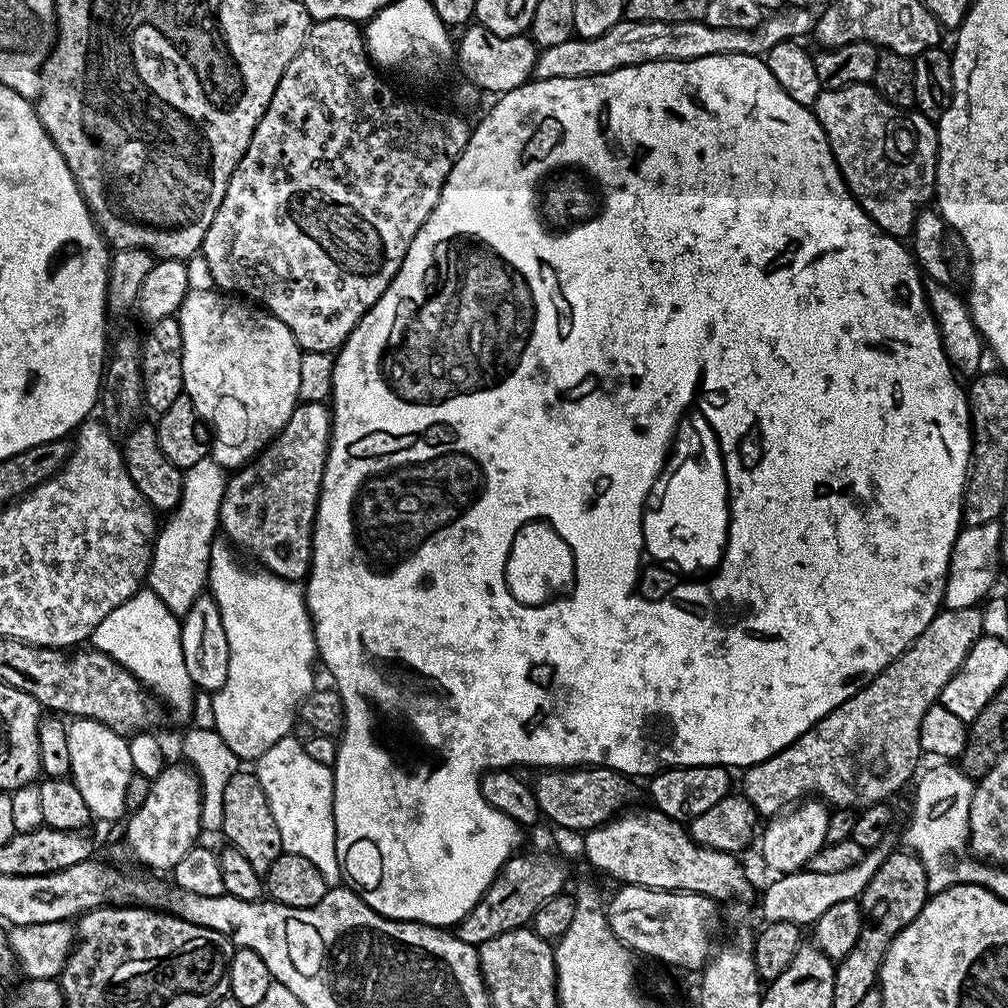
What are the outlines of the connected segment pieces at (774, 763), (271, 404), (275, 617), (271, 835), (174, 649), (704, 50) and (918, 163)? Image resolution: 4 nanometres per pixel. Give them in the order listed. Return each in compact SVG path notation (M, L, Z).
M979 607L954 610L944 608L918 634L918 638L886 670L871 677L849 700L842 702L830 714L826 714L806 734L802 734L790 746L786 746L770 759L743 769L742 795L756 808L761 817L771 818L803 801L819 797L833 809L859 810L870 804L887 801L908 779L917 775L916 763L922 759L920 751L920 727L926 710L939 701L942 690L950 678L962 666L970 646L984 635L982 611Z
M189 290L180 307L178 319L182 330L183 395L192 399L192 405L197 417L203 423L205 420L212 427L212 436L216 441L210 444L211 459L217 460L226 470L239 470L249 460L255 460L262 449L275 438L276 433L282 430L282 426L286 426L290 414L296 409L296 405L301 403L301 398L298 394L298 370L300 369L302 355L300 344L294 338L294 334L290 334L286 322L282 322L276 316L273 316L271 312L257 306L255 303L249 302L247 299L237 298L235 295L225 294L219 290Z
M227 539L213 540L206 588L218 602L222 614L226 642L230 642L230 670L220 690L211 693L211 723L241 762L254 762L266 754L274 742L293 735L292 727L298 724L300 705L317 687L312 663L316 660L318 645L316 635L312 633L312 616L308 612L305 589L295 580L283 580L275 572L243 568L239 558L237 549Z
M241 770L234 774L234 778L230 778L230 782L226 782L226 794L222 794L222 822L222 836L228 839L227 843L231 847L240 851L242 858L246 858L246 862L250 862L256 872L266 874L270 866L274 866L274 862L278 862L278 858L284 855L282 834L278 834L274 814L270 814L270 802L266 802L266 790L262 790L262 782L258 782L255 771Z
M151 589L138 590L122 606L111 611L88 640L95 651L120 663L145 689L166 702L178 721L184 722L191 716L196 689L183 661L180 620Z
M797 8L791 13L792 20L784 14L772 14L761 19L757 28L746 30L730 30L705 24L703 20L690 22L634 22L622 19L606 34L598 38L585 40L573 38L562 42L559 46L543 49L536 57L535 79L546 78L578 78L579 76L597 76L613 72L619 68L638 66L646 62L659 60L693 60L694 58L710 58L718 54L746 54L763 57L770 46L778 46L778 42L793 38L804 38L814 28L814 16L809 9Z
M855 84L854 86L846 86L838 90L823 89L818 94L814 105L816 120L822 126L822 130L826 134L826 138L830 142L830 150L836 159L836 165L840 171L840 177L846 182L846 186L852 192L852 196L862 206L862 210L866 210L868 217L884 231L887 236L897 238L908 238L912 235L912 227L914 226L914 218L919 214L921 208L925 207L933 199L936 191L936 130L937 125L933 121L927 120L921 112L915 110L905 110L896 108L890 102L886 102L886 98L882 98L878 94L878 90L872 84Z

